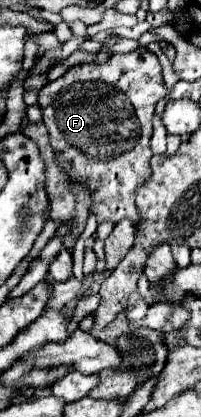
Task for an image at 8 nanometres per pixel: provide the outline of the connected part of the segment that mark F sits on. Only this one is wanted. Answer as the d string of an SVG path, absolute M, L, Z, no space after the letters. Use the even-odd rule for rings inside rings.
M145 47L125 55L111 55L103 63L71 67L39 91L39 107L43 109L43 121L51 135L51 147L57 149L59 161L73 179L87 183L89 189L93 187L97 223L131 219L135 229L139 229L135 189L151 177L151 115L155 103L167 93L161 65Z

